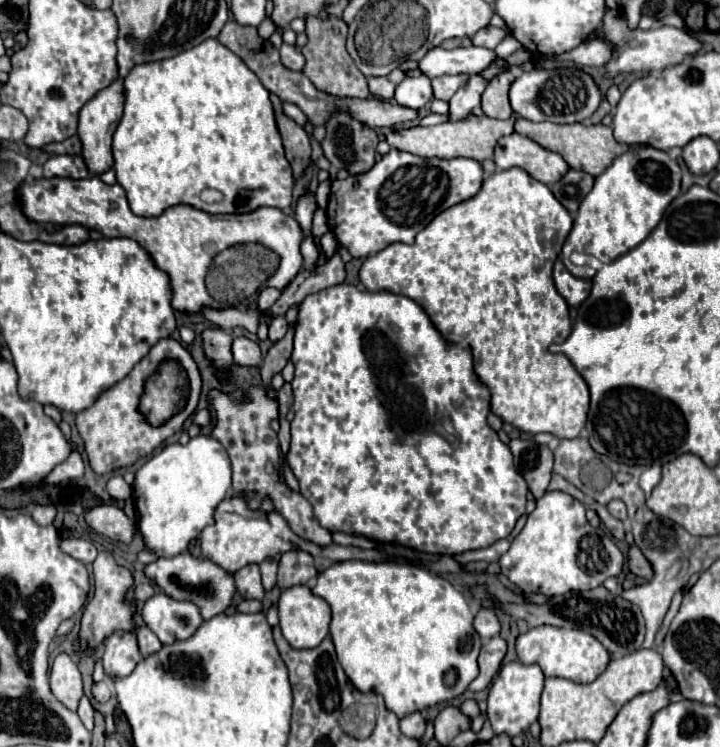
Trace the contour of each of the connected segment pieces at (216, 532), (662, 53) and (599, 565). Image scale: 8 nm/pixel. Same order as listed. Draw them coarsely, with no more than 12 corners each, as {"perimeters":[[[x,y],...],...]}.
{"perimeters":[[[223,500],[201,536],[201,558],[227,574],[303,550],[313,558],[393,560],[373,548],[317,546],[277,514]],[[617,10],[601,28],[615,44],[607,74],[681,64],[703,42],[687,28],[629,30]],[[537,500],[499,560],[527,594],[599,588],[625,554],[585,506]]]}

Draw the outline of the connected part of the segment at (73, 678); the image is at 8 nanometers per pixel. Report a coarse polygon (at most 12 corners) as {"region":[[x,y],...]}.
{"region":[[69,654],[51,666],[51,692],[69,710],[77,710],[83,682]]}

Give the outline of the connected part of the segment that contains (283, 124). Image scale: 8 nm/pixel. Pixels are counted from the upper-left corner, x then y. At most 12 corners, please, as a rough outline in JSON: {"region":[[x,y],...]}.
{"region":[[271,94],[285,156],[295,178],[311,158],[307,132],[289,120],[283,102]]}

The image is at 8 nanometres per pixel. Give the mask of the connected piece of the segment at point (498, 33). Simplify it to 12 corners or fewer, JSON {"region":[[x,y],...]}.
{"region":[[493,26],[473,36],[473,46],[495,48],[509,32]]}

